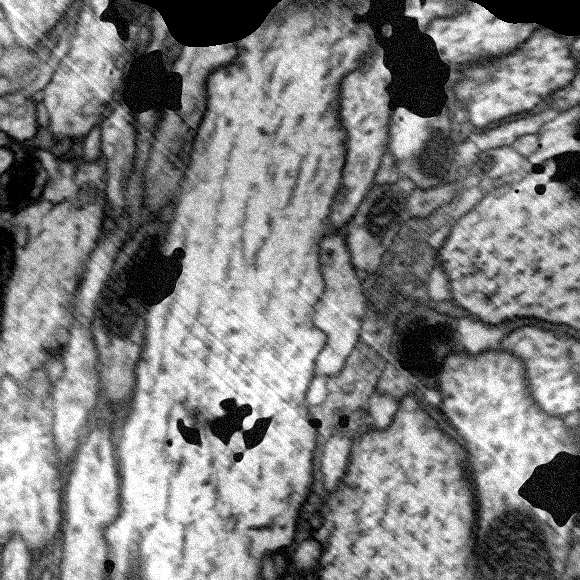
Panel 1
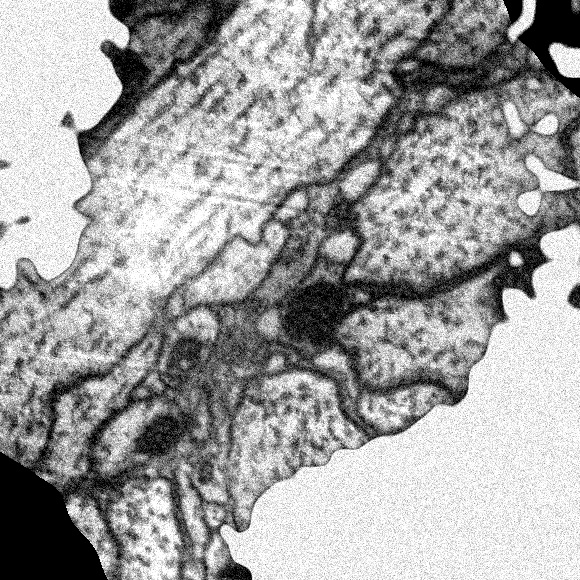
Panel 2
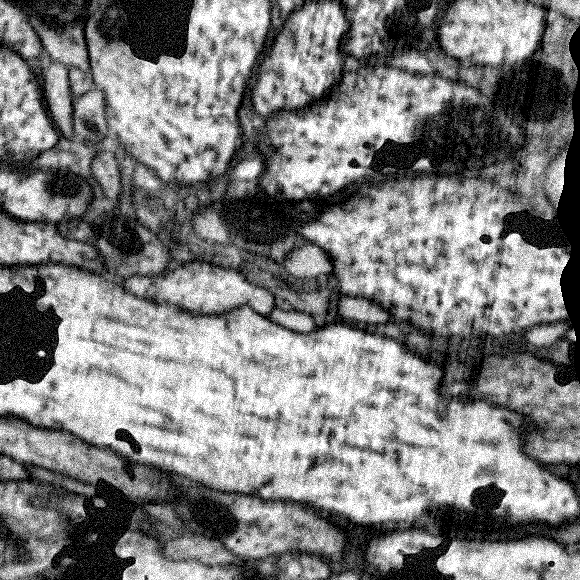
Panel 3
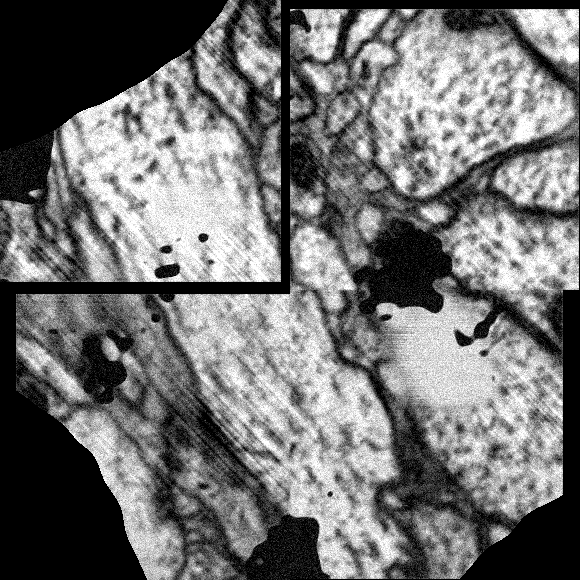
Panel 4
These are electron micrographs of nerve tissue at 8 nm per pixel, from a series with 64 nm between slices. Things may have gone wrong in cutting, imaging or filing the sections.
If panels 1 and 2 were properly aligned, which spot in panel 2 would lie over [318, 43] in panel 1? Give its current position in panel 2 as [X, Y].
[10, 395]

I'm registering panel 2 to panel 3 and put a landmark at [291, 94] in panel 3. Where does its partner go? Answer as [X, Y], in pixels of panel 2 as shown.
[397, 405]

